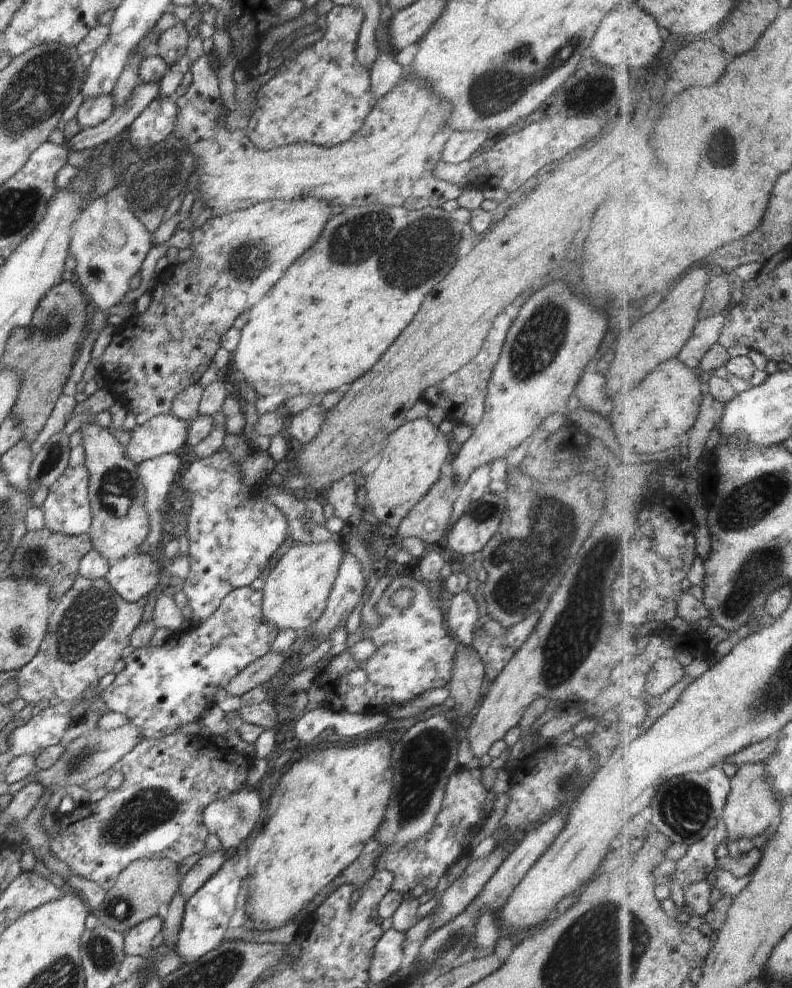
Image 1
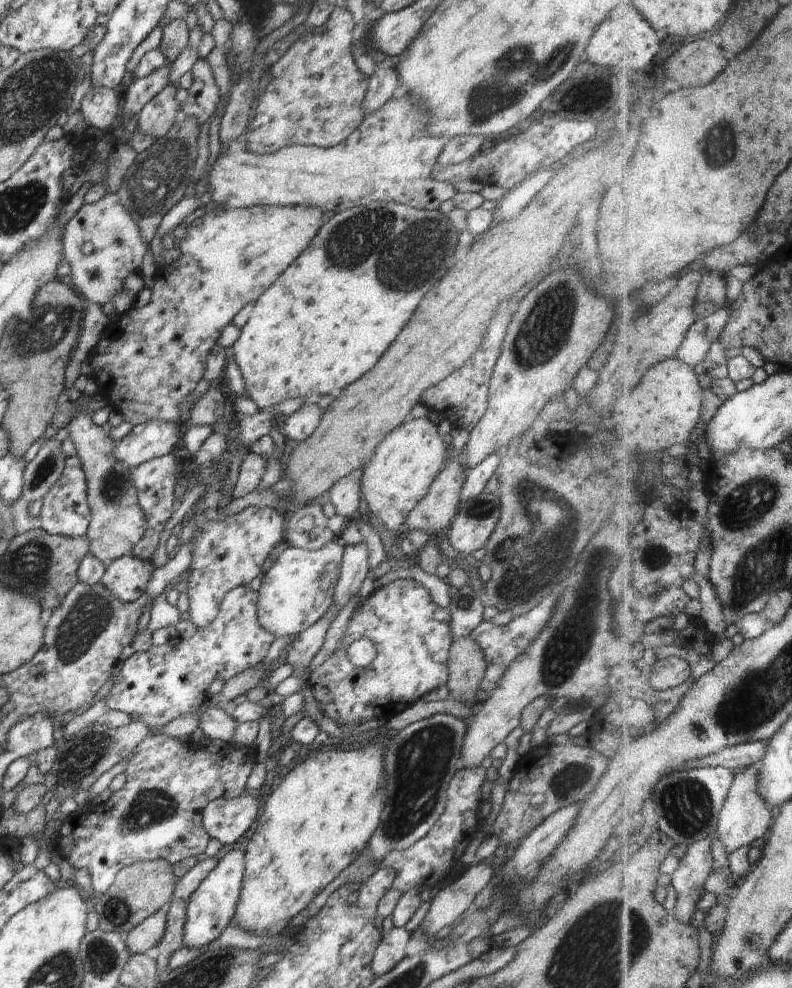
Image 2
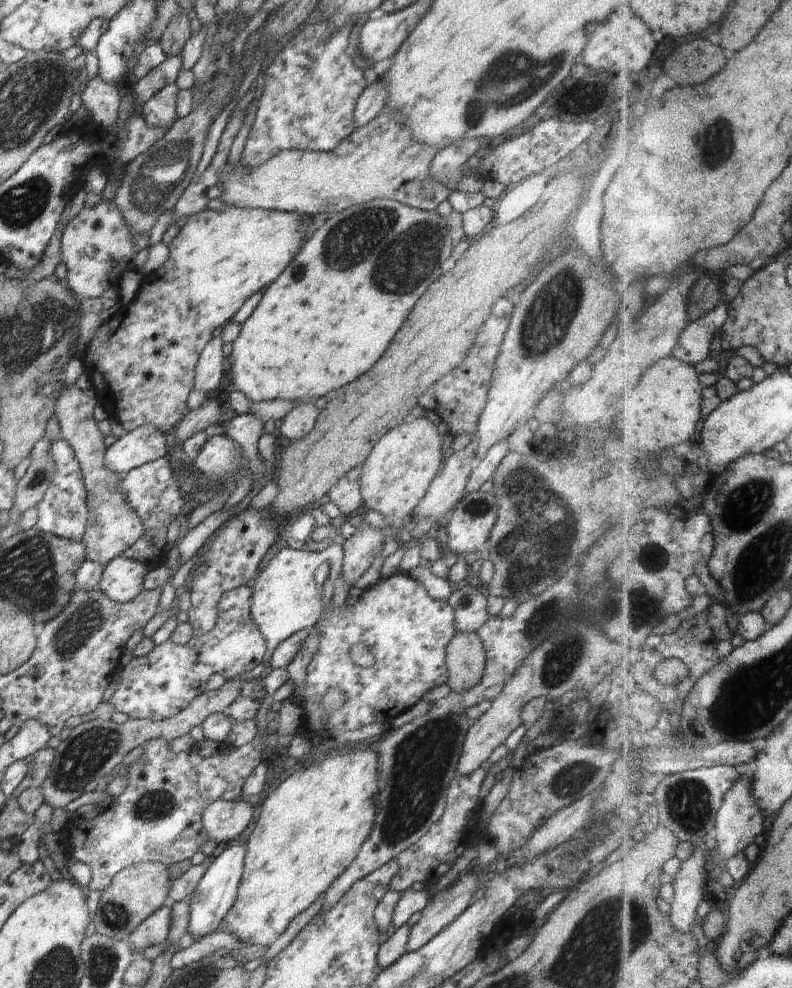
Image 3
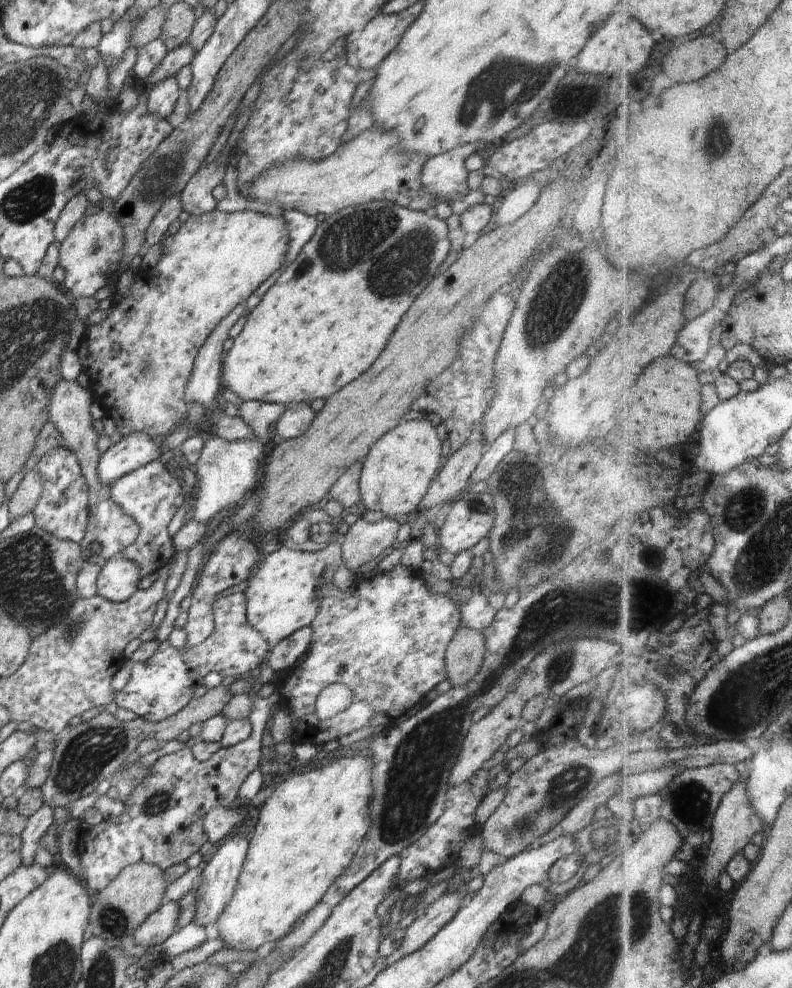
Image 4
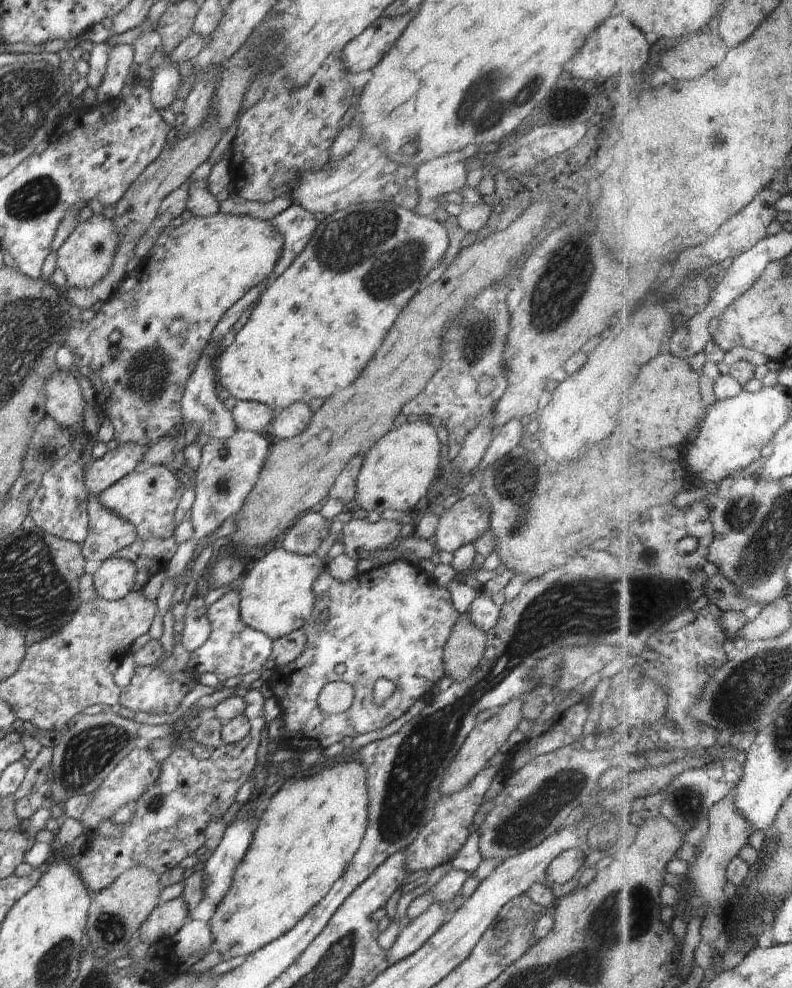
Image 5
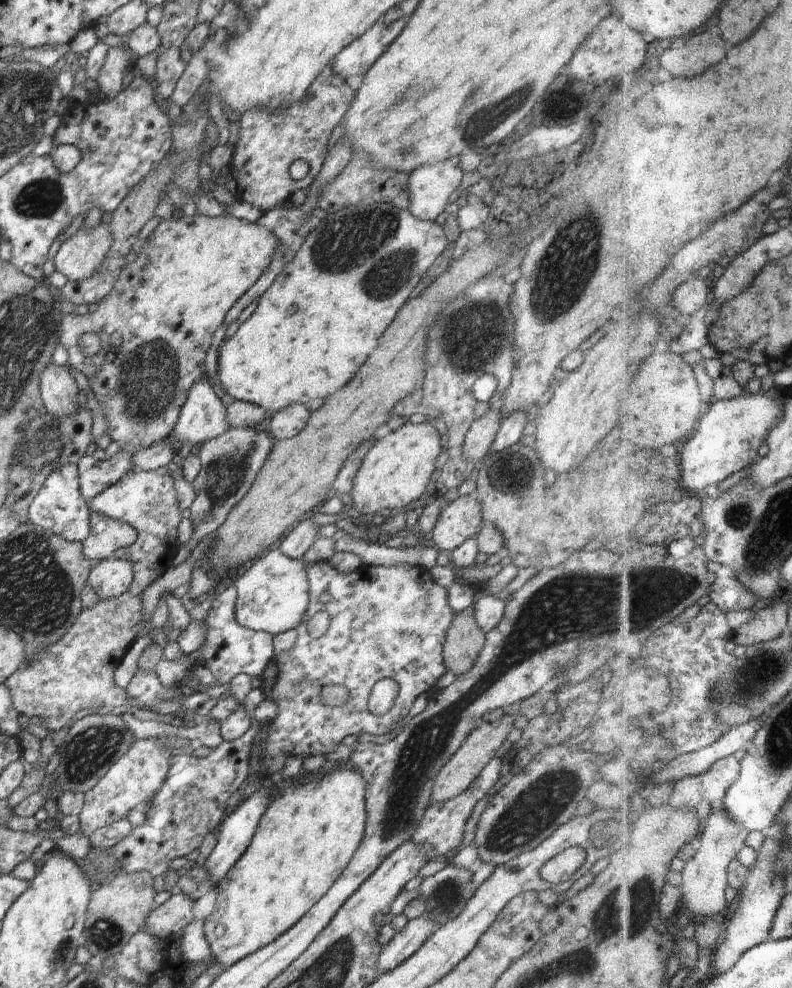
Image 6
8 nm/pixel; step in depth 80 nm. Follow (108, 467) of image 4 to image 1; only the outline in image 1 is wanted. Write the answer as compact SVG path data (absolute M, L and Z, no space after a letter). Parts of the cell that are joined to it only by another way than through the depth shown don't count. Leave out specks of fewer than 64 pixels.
M171 412L158 415L133 429L130 445L125 448L128 458L136 465L146 459L166 453L175 453L187 443L188 426L186 421Z

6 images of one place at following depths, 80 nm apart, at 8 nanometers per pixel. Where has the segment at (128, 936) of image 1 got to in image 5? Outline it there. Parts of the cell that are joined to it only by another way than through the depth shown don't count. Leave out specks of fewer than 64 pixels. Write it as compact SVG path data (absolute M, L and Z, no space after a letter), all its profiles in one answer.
M176 898L160 904L152 910L148 919L142 924L138 937L146 944L156 945L158 941L170 940L182 926L190 920L190 910L184 898Z

